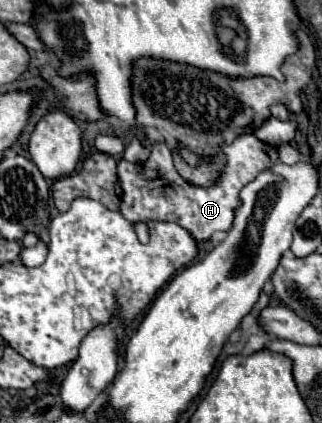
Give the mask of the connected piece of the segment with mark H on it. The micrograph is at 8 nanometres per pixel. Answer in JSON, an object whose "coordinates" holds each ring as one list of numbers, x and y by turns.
{"coordinates":[[243,134,233,144,223,146,227,156,227,168,223,176,211,188,199,188,185,182,173,166,171,150,165,142,153,142,153,152,143,164,131,164,119,160,119,182,123,188,123,204,121,214,129,220,163,220,163,222,177,222,185,226,197,242,209,240,213,232,227,232,233,224,235,210,239,206,239,192,245,184,257,178,263,170,273,168,279,162,279,152,273,146,257,140,253,134]]}

